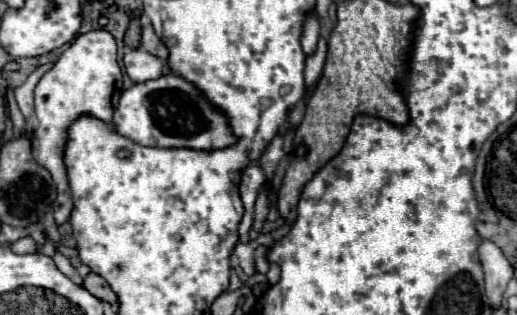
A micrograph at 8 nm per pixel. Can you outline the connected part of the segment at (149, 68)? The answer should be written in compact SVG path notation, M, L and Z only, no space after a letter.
M134 48L126 50L124 68L132 82L146 82L162 74L162 60L156 58L154 54L148 54L144 48Z

